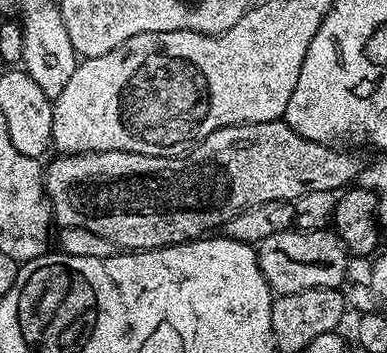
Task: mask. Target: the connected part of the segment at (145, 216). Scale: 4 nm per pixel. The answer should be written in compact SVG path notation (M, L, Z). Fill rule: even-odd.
M285 121L274 123L238 123L232 127L222 127L195 144L189 151L184 151L181 155L166 155L157 157L156 155L142 155L141 153L125 153L124 151L84 151L81 155L60 154L59 159L55 159L45 167L45 186L47 188L47 198L51 205L51 213L54 222L59 227L80 227L89 229L89 233L97 233L99 237L105 237L115 243L116 248L127 251L152 251L158 247L171 247L174 243L190 243L192 239L206 236L214 227L222 228L237 213L245 209L253 209L253 205L265 205L265 201L277 201L278 199L297 200L309 193L321 193L322 191L342 192L352 186L360 178L365 166L364 160L359 160L351 149L336 149L334 146L309 141L301 137Z

